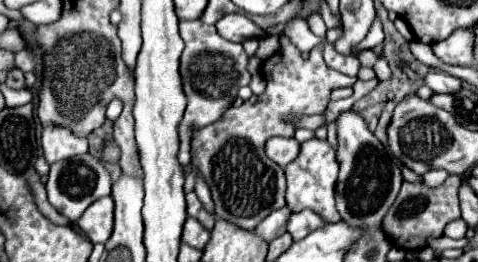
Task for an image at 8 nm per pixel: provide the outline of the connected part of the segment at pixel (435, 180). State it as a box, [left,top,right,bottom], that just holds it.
[424,170,448,186]

